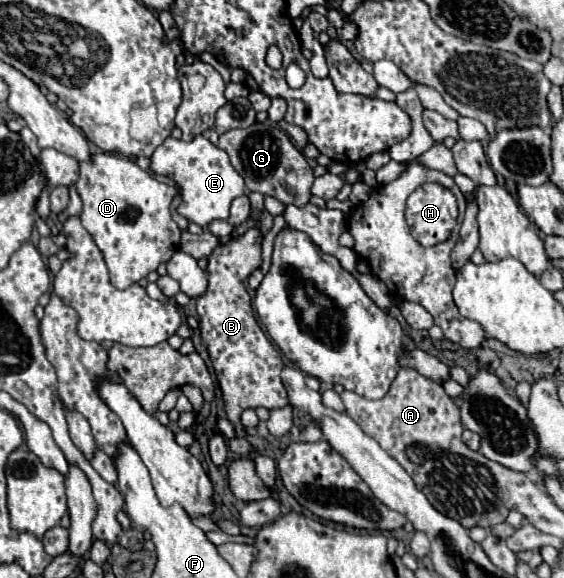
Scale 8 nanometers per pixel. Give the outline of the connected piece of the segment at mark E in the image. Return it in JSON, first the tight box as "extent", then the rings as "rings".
{"extent":[149,135,245,227],"rings":[[[195,135],[193,141],[173,139],[167,137],[151,155],[149,169],[157,175],[171,177],[181,189],[183,189],[183,201],[177,207],[177,213],[189,219],[191,223],[197,223],[201,227],[207,227],[213,219],[227,219],[229,217],[229,203],[245,193],[245,185],[241,175],[231,167],[229,157],[225,151],[215,147],[209,139],[203,135]]]}

